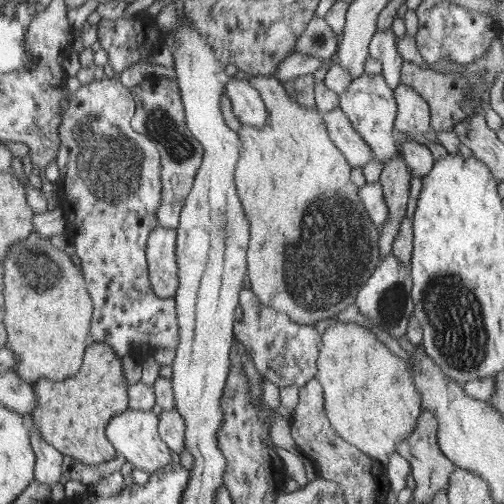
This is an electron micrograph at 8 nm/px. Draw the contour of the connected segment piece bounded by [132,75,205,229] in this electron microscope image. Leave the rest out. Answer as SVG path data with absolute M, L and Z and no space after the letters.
M164 75L151 76L132 88L134 94L138 109L132 126L137 133L151 139L158 150L164 150L164 206L159 206L159 226L177 229L187 197L194 188L196 173L202 168L205 152L203 144L187 126L186 108L179 84L174 80L166 79Z

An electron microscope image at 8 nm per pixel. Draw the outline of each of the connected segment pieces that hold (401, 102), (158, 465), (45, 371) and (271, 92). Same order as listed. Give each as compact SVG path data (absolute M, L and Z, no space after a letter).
M399 84L393 91L397 104L394 128L398 132L425 134L431 130L431 114L429 104L412 88Z
M129 408L111 418L106 434L112 447L115 447L115 450L124 456L125 461L128 461L134 469L139 469L152 475L172 463L170 447L163 442L158 429L159 416L152 410L141 411Z
M40 233L11 246L4 258L3 267L4 315L10 336L7 349L14 354L19 376L34 384L39 378L63 381L78 374L83 366L83 356L93 343L90 334L93 302L86 286L84 270L72 261L72 254L60 250L60 246L53 246L49 238Z
M251 75L248 82L259 91L270 111L262 128L243 125L238 131L243 150L235 170L235 182L244 211L251 220L252 234L248 249L249 290L261 306L288 314L292 322L314 327L356 302L358 291L381 262L379 230L360 201L360 188L350 180L352 167L328 136L319 109L307 108L288 97L282 83L273 75Z

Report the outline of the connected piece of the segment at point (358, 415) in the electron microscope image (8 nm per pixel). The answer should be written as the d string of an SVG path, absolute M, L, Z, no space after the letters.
M335 322L321 333L322 346L318 352L316 378L322 385L324 410L332 429L344 441L354 445L384 467L389 457L397 453L397 445L402 443L416 429L422 414L422 397L414 385L412 372L404 360L392 353L372 330L354 322Z

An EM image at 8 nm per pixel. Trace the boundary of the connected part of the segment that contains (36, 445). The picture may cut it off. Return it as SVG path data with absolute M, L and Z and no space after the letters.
M36 428L30 434L31 446L38 460L35 462L35 480L54 487L62 475L63 455L40 435Z

